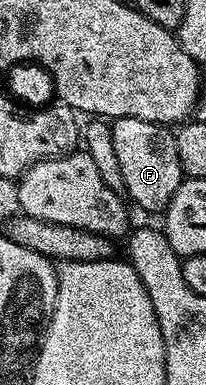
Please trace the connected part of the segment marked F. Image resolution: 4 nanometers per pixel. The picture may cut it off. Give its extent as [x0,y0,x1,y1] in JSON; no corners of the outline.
[111,117,183,212]

